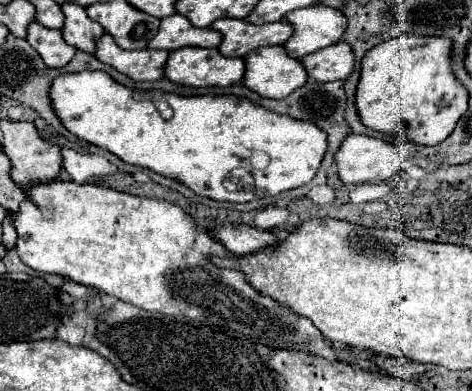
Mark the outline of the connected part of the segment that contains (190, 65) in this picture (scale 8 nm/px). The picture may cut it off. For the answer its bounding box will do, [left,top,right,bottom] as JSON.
[165,47,243,87]

